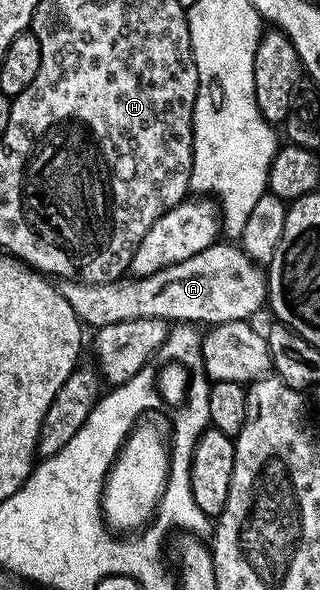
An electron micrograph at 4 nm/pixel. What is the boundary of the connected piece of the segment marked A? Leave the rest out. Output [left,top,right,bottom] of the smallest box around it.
[60,241,268,329]

